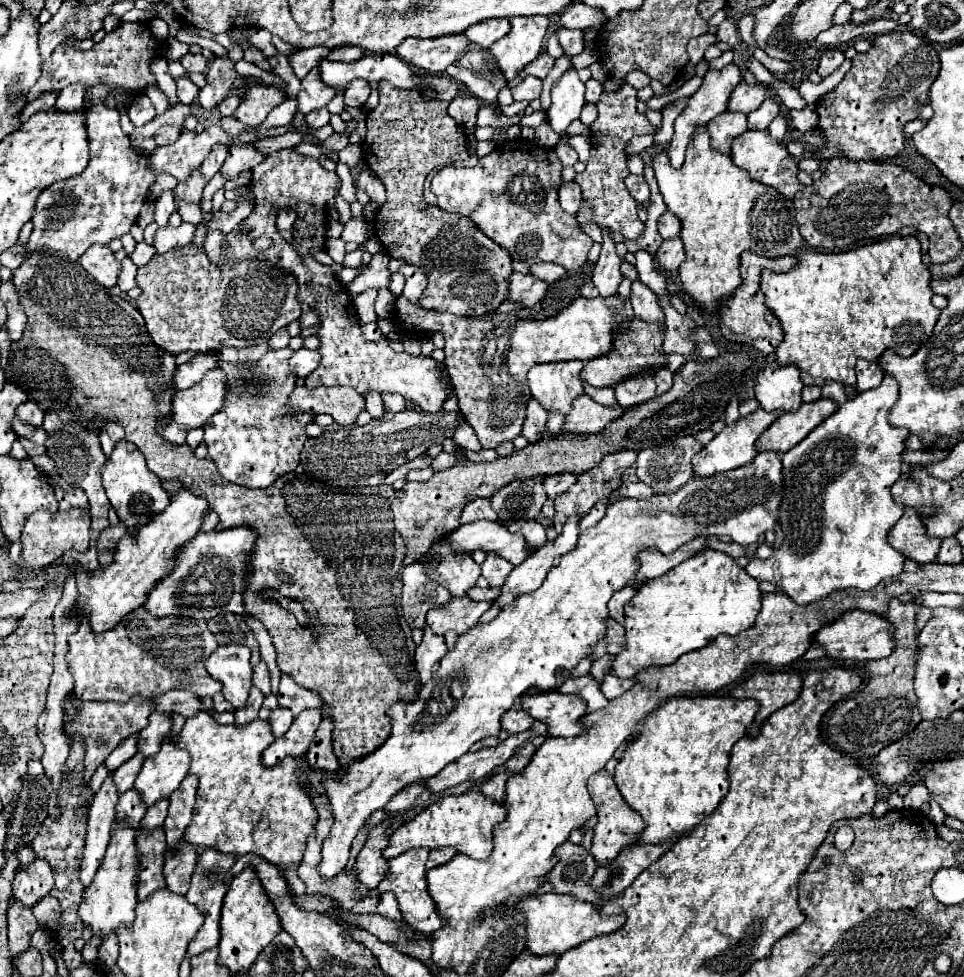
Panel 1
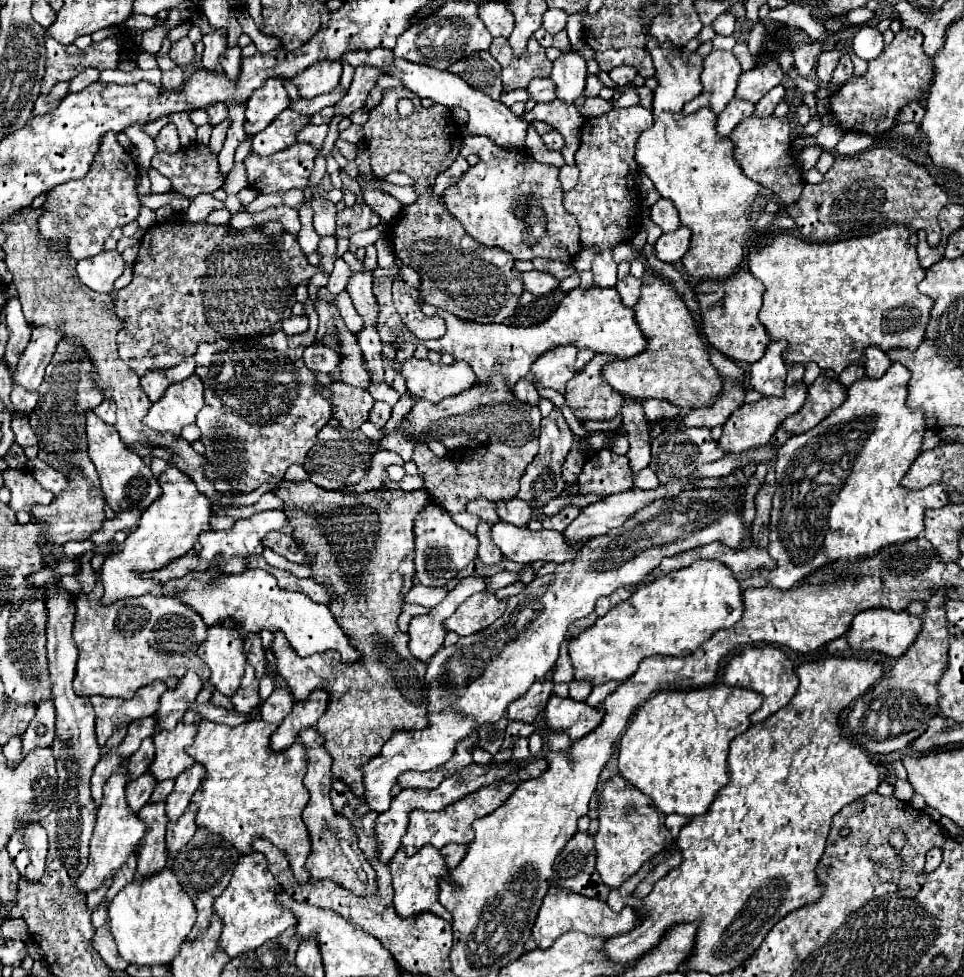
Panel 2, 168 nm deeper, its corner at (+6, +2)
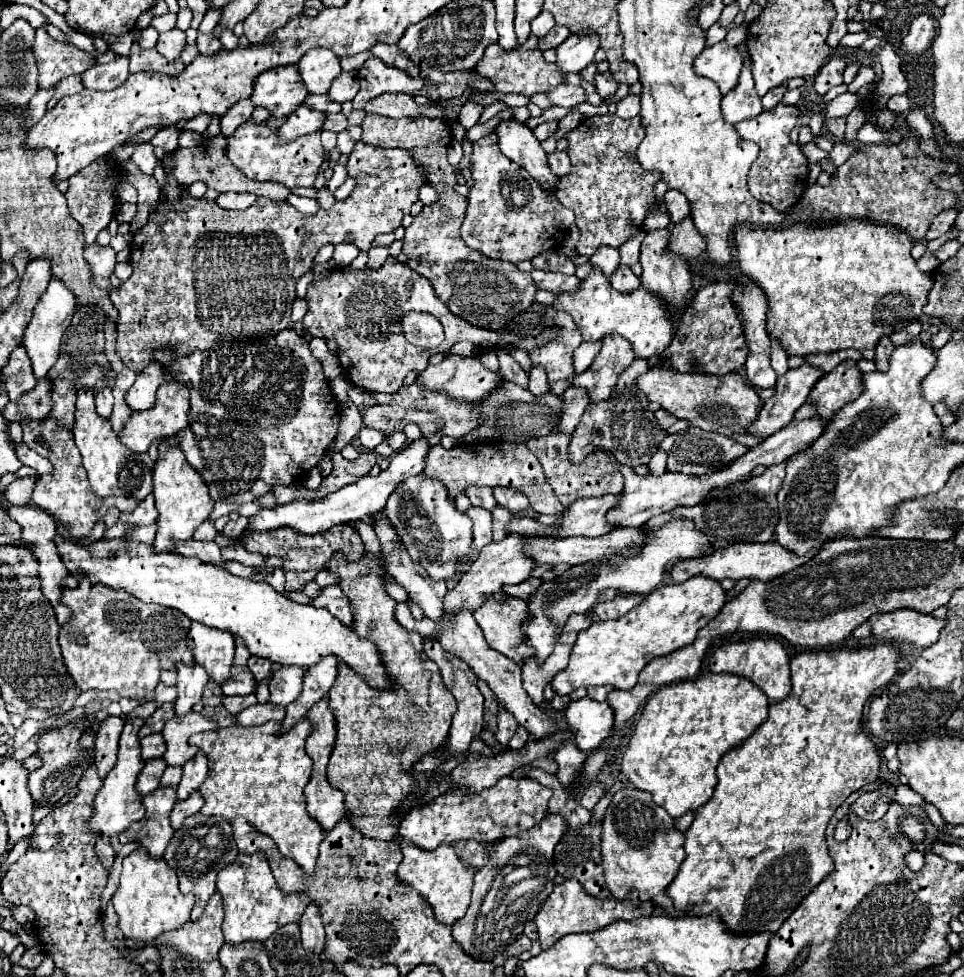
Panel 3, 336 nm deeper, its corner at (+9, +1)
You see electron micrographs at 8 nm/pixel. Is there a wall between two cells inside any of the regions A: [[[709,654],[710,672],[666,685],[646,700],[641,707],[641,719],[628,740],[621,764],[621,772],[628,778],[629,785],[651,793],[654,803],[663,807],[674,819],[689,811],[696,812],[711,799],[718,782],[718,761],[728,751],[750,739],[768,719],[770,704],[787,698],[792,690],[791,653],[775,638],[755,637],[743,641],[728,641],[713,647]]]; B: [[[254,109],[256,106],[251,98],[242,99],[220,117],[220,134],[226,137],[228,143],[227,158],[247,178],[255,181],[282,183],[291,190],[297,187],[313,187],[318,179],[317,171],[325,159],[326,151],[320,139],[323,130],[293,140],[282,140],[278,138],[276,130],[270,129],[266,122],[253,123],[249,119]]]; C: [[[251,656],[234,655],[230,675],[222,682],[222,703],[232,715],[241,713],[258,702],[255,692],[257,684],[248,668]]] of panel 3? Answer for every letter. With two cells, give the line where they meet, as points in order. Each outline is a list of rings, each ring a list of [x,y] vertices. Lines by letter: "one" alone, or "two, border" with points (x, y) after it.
A: two, border (710, 672), (731, 672), (748, 678), (766, 695), (769, 704)
B: two, border (248, 119), (237, 128), (226, 138)
C: two, border (254, 692), (249, 692), (246, 695), (224, 696)

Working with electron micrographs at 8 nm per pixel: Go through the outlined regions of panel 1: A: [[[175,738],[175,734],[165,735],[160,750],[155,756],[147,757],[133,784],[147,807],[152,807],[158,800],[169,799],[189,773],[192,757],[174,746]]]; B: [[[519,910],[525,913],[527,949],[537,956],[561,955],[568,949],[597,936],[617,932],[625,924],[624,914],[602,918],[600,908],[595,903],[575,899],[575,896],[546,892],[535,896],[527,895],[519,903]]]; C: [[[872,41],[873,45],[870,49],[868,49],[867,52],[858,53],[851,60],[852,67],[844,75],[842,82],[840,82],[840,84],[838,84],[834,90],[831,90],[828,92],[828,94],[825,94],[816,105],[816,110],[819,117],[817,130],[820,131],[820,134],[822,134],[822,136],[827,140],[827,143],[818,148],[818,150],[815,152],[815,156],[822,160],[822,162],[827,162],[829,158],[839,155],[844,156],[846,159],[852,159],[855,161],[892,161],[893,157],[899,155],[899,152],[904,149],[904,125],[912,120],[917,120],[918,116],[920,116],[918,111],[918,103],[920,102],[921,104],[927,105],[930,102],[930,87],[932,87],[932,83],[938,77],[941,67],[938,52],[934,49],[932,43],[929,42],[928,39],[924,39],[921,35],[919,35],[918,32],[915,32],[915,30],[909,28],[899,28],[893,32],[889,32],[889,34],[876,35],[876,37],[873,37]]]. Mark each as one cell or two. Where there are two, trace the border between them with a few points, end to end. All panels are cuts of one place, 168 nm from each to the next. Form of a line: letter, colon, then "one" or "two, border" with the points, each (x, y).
A: one
B: one
C: one

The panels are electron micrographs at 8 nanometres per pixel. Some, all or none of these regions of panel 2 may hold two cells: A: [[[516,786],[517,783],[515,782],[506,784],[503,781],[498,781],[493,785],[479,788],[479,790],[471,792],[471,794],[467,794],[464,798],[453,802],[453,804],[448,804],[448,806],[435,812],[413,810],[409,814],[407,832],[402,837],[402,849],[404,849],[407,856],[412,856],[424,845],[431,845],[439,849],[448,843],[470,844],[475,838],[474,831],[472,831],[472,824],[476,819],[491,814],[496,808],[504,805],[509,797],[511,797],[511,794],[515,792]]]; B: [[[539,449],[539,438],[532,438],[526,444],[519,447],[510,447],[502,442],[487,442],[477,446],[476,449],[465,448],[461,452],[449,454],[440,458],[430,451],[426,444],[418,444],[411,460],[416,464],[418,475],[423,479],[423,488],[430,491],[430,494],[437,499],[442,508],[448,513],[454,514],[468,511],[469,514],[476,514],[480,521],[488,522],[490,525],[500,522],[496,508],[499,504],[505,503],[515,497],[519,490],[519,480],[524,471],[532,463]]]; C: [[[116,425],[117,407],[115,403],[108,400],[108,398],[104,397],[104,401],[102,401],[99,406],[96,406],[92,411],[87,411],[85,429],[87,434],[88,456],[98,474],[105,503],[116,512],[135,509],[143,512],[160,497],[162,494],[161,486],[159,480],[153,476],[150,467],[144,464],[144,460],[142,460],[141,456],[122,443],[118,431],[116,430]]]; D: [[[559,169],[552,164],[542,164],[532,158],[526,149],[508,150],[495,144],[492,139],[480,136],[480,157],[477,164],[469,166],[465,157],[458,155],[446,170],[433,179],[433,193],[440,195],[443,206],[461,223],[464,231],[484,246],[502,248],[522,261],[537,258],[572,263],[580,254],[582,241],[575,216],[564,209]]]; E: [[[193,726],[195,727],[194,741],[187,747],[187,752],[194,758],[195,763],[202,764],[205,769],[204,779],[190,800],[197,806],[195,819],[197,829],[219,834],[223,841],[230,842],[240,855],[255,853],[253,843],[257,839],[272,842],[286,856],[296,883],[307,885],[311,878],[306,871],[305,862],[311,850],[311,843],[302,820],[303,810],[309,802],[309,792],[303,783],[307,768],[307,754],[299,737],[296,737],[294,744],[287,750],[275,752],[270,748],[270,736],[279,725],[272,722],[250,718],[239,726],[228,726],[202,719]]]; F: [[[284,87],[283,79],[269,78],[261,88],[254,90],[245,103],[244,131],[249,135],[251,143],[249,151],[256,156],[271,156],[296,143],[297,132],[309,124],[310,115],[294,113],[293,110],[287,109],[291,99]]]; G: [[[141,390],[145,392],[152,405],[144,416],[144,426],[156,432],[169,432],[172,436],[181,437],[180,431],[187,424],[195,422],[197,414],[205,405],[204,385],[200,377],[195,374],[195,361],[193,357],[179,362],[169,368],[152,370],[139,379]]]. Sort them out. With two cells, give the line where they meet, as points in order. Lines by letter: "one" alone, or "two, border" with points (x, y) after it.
A: one
B: two, border (495, 508), (487, 499), (478, 497), (472, 499), (466, 505), (465, 510)
C: two, border (90, 411), (107, 423), (115, 426)
D: two, border (470, 167), (454, 183), (449, 185), (441, 196)
E: one
F: two, border (286, 109), (263, 129), (249, 136)
G: two, border (194, 374), (192, 373), (184, 379), (172, 383), (152, 403)

